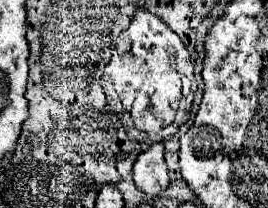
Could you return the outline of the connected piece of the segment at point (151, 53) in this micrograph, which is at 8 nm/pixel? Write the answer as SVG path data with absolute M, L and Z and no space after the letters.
M133 16L127 30L119 34L105 74L115 80L115 90L141 132L159 132L175 120L181 100L181 78L191 66L191 56L183 40L157 16Z

